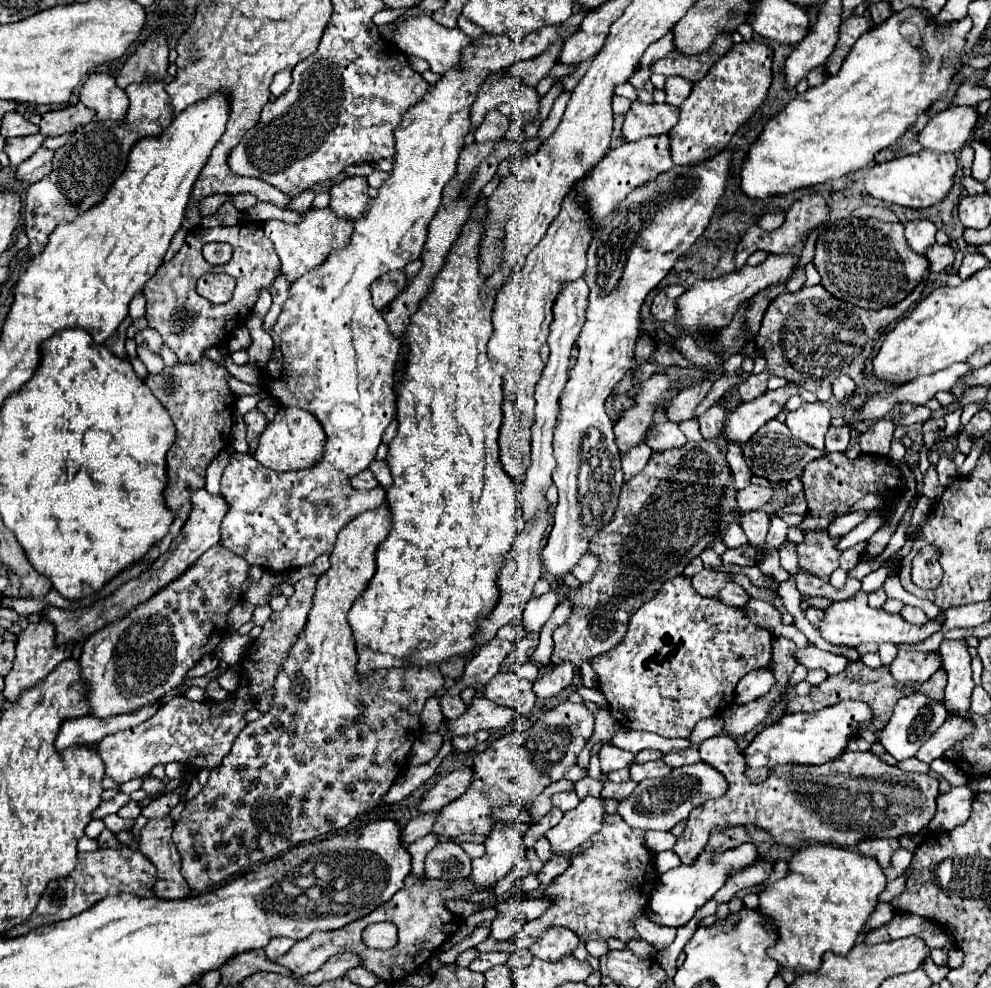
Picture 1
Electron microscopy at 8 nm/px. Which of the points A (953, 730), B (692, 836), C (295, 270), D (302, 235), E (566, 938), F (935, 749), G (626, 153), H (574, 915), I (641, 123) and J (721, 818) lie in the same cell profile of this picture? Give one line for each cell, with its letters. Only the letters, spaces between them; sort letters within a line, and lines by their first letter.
A F
B J
C D
E
G
H
I

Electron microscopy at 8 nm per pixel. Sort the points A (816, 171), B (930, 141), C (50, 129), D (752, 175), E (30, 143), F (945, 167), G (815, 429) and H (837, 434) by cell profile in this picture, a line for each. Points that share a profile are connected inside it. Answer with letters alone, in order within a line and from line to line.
A D
B
C
E
F
G
H

